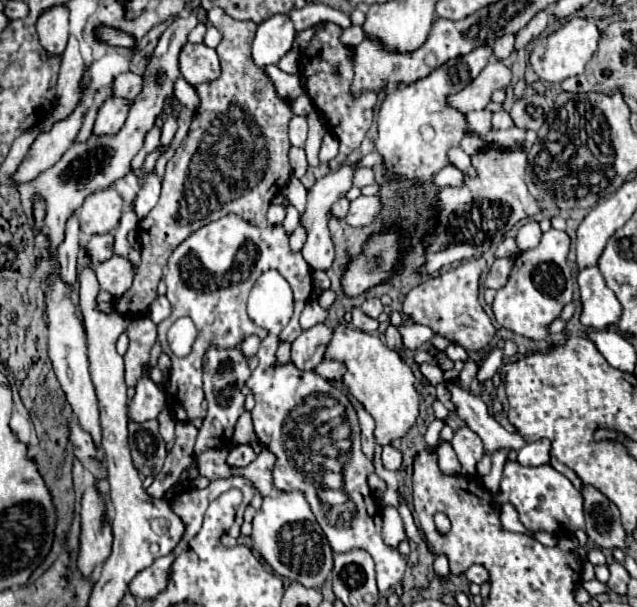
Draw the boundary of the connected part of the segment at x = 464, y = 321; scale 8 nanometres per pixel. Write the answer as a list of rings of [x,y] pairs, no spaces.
[[[483,258],[467,260],[449,272],[429,278],[407,294],[403,302],[403,314],[409,316],[415,324],[429,326],[435,334],[445,336],[449,342],[465,348],[467,352],[485,350],[485,346],[489,346],[489,340],[495,336],[495,326],[477,300],[479,276],[485,266],[487,264]]]

